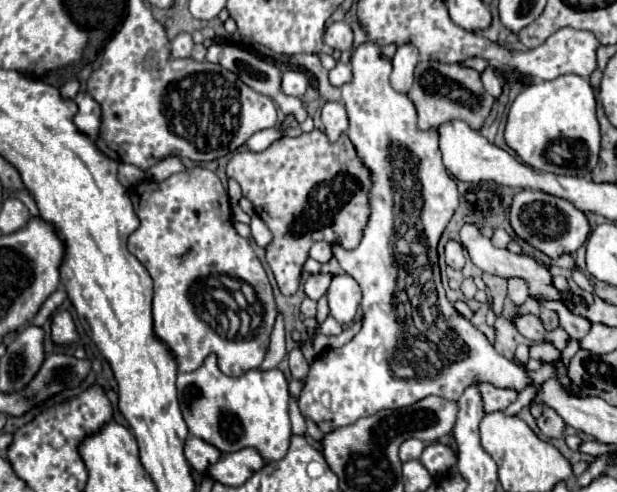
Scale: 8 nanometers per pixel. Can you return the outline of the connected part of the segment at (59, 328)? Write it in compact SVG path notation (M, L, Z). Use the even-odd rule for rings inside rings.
M58 311L52 317L52 339L54 343L60 343L60 345L68 345L78 339L72 315L68 311Z

